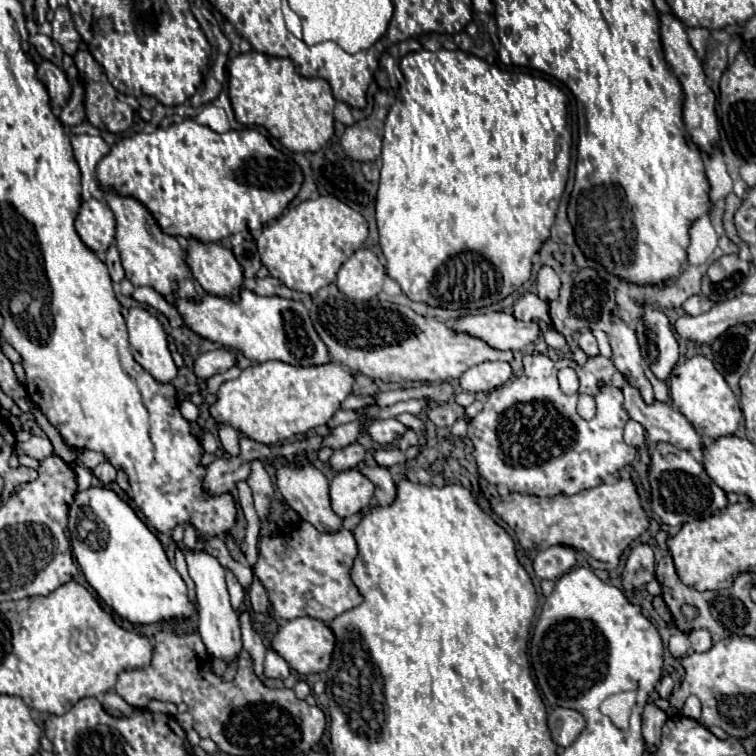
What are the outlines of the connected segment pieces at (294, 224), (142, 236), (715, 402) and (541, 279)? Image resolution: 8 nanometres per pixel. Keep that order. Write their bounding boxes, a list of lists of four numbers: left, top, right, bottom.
[[256,196,368,294],[104,190,200,306],[668,354,742,440],[536,266,560,302]]

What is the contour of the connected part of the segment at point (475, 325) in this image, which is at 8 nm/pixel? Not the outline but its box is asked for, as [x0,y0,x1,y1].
[454,312,542,350]

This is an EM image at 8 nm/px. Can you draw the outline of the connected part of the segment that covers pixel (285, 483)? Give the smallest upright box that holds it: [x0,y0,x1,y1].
[276,460,342,532]

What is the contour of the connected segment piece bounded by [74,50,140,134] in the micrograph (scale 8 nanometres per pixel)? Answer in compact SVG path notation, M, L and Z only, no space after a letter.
M78 50L74 54L74 62L78 66L80 80L82 80L84 90L86 90L86 116L92 122L92 126L96 126L100 130L114 132L114 134L128 130L138 118L138 108L140 108L138 100L134 96L124 96L118 90L114 90L114 86L104 76L104 68L100 68L100 64L96 64L96 60L92 58L90 52Z

